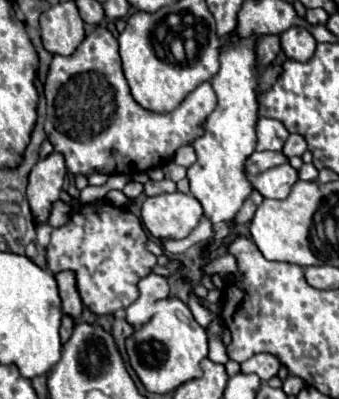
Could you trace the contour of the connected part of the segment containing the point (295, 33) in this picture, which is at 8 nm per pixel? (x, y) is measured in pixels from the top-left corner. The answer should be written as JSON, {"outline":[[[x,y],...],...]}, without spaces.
{"outline":[[[292,26],[286,32],[282,32],[280,44],[282,44],[284,54],[298,62],[310,60],[316,50],[316,40],[314,40],[312,32],[306,30],[304,26]]]}

